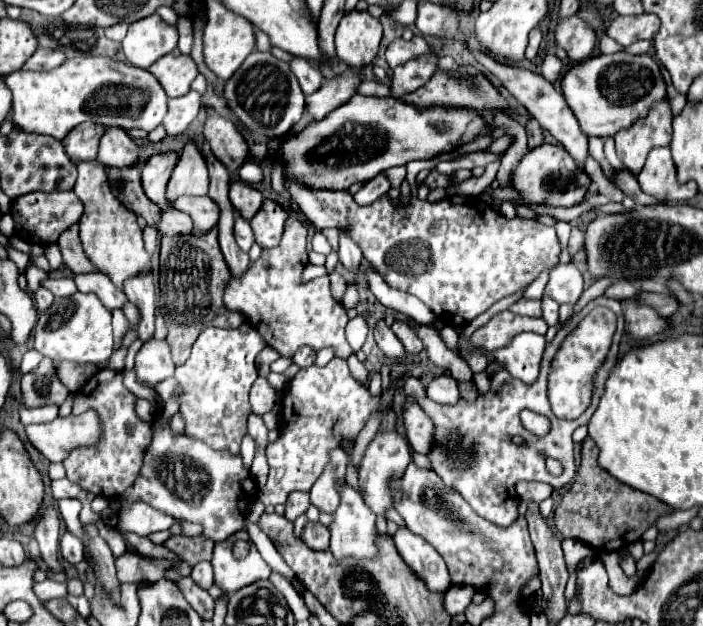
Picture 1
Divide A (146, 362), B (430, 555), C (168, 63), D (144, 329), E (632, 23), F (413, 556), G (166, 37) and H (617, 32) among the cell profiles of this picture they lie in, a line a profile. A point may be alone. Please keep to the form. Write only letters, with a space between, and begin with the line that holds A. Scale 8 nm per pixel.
A
B F
C
D
E H
G

